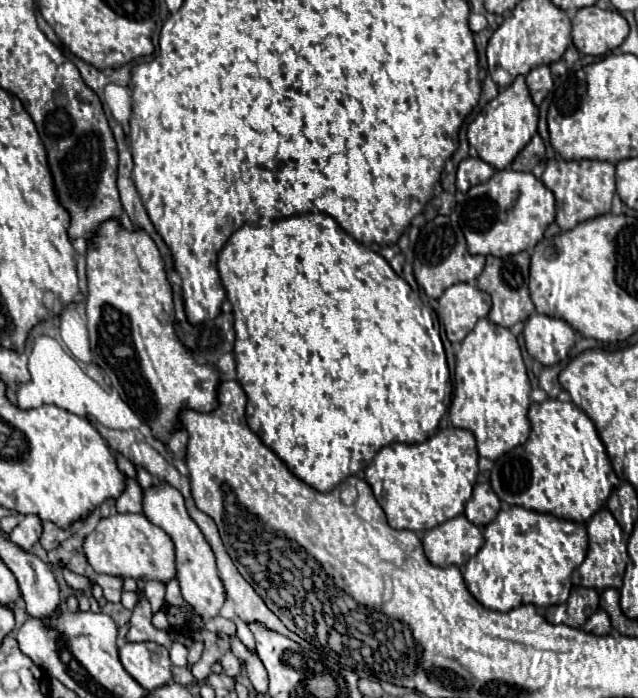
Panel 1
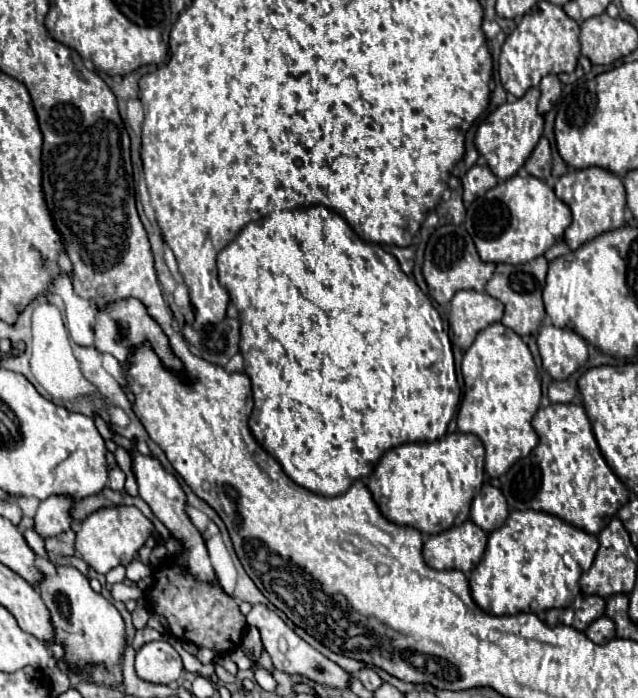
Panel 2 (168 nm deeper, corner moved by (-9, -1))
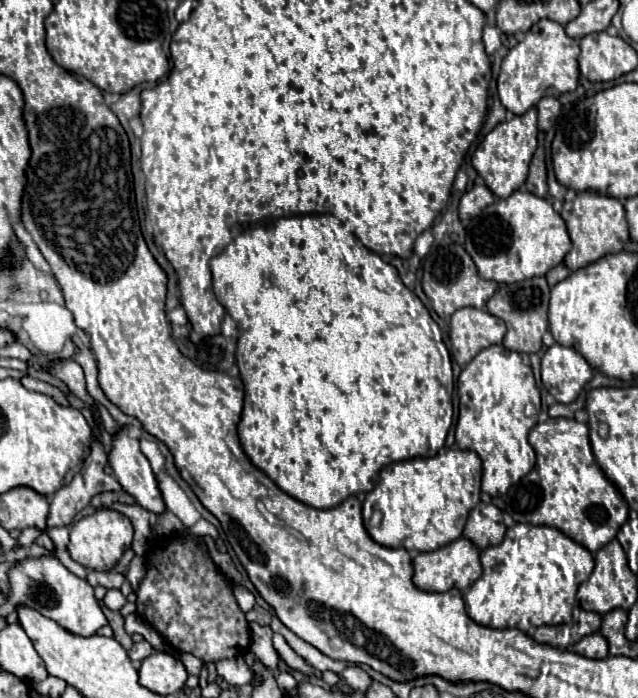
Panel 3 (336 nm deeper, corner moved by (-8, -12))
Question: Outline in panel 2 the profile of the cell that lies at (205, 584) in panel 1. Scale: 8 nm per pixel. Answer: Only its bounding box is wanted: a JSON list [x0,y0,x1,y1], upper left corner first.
[133,453,217,585]

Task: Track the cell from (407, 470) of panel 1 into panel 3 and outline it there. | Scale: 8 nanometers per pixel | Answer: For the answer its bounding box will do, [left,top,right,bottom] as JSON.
[364,447,481,552]

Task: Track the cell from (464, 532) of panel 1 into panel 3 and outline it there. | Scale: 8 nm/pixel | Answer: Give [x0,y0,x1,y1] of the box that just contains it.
[412,538,482,592]

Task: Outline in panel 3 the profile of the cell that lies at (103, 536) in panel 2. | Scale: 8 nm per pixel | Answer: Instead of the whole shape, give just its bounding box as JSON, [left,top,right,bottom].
[68,508,132,572]

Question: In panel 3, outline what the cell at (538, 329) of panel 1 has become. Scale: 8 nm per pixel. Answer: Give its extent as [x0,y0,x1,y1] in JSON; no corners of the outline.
[542,344,592,402]

